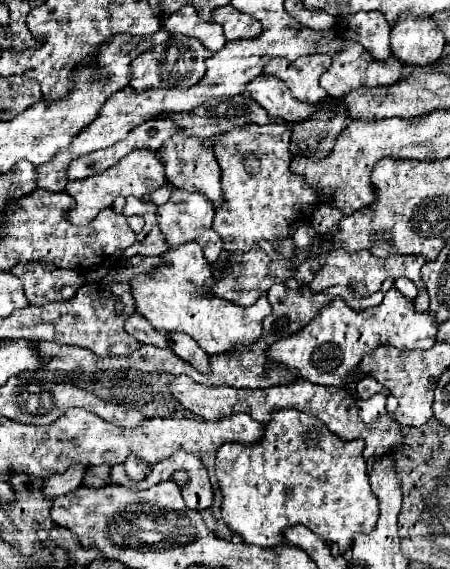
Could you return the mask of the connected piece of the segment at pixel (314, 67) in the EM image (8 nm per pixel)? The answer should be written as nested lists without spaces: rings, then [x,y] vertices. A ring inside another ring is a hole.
[[[311,54],[297,58],[293,64],[285,58],[271,60],[263,72],[267,76],[283,80],[289,86],[295,100],[319,104],[321,100],[327,98],[327,92],[319,86],[319,78],[323,72],[329,70],[329,66],[331,66],[331,56]]]

